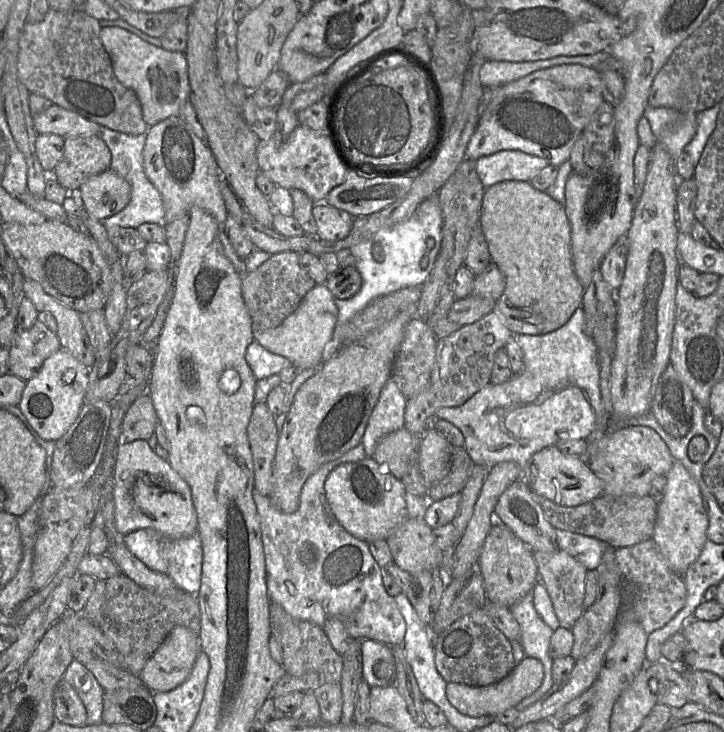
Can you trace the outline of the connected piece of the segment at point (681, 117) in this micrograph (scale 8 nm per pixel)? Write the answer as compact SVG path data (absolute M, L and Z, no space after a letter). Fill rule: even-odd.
M648 105L644 117L674 163L696 133L696 114L683 114L676 109Z

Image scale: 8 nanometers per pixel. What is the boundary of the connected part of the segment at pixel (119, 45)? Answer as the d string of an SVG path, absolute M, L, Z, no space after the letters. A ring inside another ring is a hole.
M102 27L100 38L111 58L116 78L135 92L149 127L169 117L180 116L181 108L191 93L184 52L171 52L154 46L121 27Z

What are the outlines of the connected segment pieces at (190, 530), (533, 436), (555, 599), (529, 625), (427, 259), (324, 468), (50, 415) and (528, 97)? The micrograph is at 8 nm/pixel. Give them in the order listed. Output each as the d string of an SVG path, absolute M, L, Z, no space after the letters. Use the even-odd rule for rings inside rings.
M148 440L121 442L118 445L115 463L114 501L115 526L117 532L122 536L139 529L151 529L169 538L187 537L198 531L197 513L193 505L190 486L167 460L159 457L151 449Z
M578 308L561 328L545 335L515 335L523 351L524 369L503 384L487 384L467 402L458 407L443 407L434 419L444 419L463 433L464 447L474 464L487 469L498 463L515 462L523 473L530 458L545 447L562 439L587 439L603 411L600 391L598 348L585 332L585 312Z
M560 549L555 553L534 551L534 558L538 567L538 581L549 593L560 626L572 630L585 611L583 600L588 570L577 559Z
M532 591L511 606L510 610L520 626L520 642L525 656L540 660L544 667L541 686L515 707L520 712L541 699L554 685L552 677L554 659L549 653L549 647L555 630L545 624L537 613Z
M437 194L420 203L415 213L408 219L381 229L372 238L350 247L356 263L355 267L362 278L360 290L348 299L335 298L338 308L338 322L332 338L323 350L323 361L335 355L341 348L342 324L362 311L373 300L410 286L422 286L434 267L441 250L443 216ZM379 245L383 251L383 260L375 260L373 247Z
M362 443L353 447L341 457L329 461L323 465L321 465L305 482L302 487L299 496L299 506L297 510L293 513L285 513L277 508L273 502L271 501L269 496L262 495L253 489L253 498L257 507L257 512L260 518L260 528L262 535L262 543L265 555L265 566L266 566L266 575L267 575L267 588L270 600L281 605L284 610L294 619L296 620L304 620L314 623L322 627L327 619L335 616L345 617L347 618L347 632L349 636L353 639L372 639L387 644L389 646L394 645L403 645L404 637L406 633L406 622L401 614L399 607L396 603L395 597L390 596L383 584L383 571L379 564L376 562L374 557L372 556L369 548L369 542L365 540L361 540L356 538L352 534L350 534L347 530L343 528L343 526L337 521L335 518L332 509L329 505L329 502L326 498L324 484L329 474L339 465L347 462L358 462L366 458L366 453L364 450L364 446Z
M60 349L48 357L40 371L26 382L19 408L44 440L58 441L76 420L85 402L90 368L68 350Z
M563 64L541 69L495 87L491 100L482 110L478 125L469 140L465 158L475 161L481 156L510 149L545 158L550 164L559 167L569 160L576 140L582 135L592 115L603 102L600 72L578 64Z

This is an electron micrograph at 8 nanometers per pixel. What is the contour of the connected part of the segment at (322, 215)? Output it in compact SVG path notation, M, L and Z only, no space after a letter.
M319 201L314 202L312 213L317 226L317 238L342 240L350 233L354 218L348 212L331 206L326 201Z

